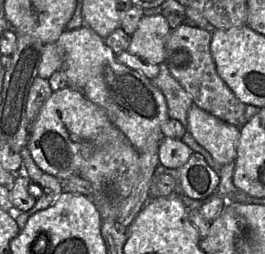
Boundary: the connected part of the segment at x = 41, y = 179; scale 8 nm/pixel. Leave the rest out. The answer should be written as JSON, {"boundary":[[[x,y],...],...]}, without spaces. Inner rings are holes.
{"boundary":[[[28,147],[23,148],[20,155],[27,170],[26,175],[41,188],[41,195],[38,197],[35,205],[28,211],[22,211],[16,219],[17,225],[21,230],[30,216],[53,205],[63,192],[63,189],[57,177],[44,172],[38,167]]]}

